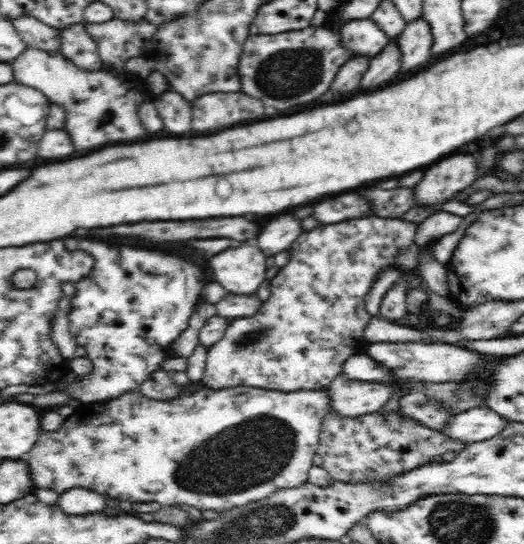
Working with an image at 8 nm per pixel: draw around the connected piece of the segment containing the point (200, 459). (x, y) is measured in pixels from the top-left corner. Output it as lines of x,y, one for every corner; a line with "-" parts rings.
203,386
191,395
182,395
173,400
157,400
145,397
137,389
113,397
108,401
94,403
81,402
73,414
59,426
55,432
41,432
35,446
23,458
27,461
27,469
31,475
33,488
49,488
57,492
65,492
70,488
89,488
107,498
119,498
129,502
159,502
162,506
184,504
200,510
229,510
235,506
245,506
263,498
269,498
281,488
299,488
308,482
307,474
313,466
313,456
319,446
320,428
326,414
330,412
329,390
278,392
252,387
232,387
224,390
213,390

